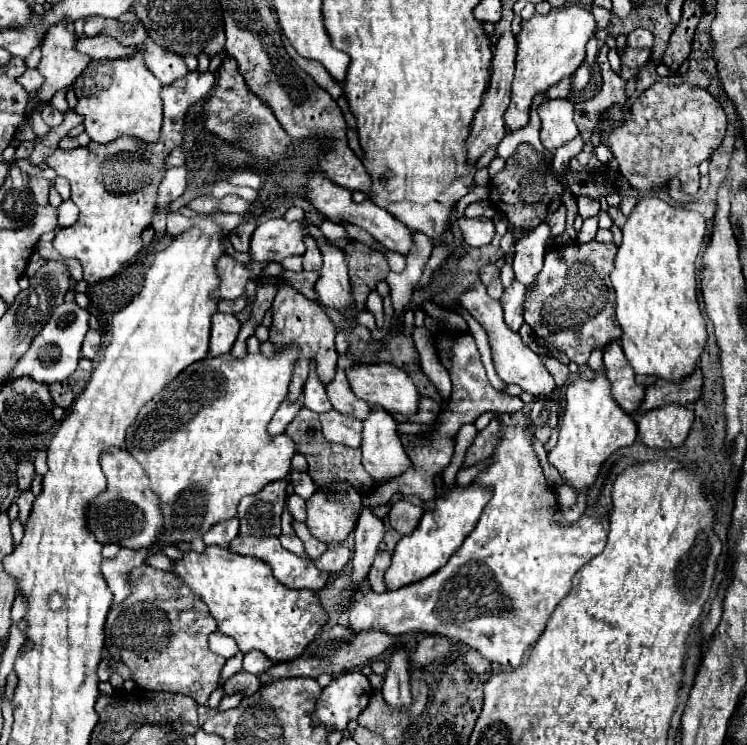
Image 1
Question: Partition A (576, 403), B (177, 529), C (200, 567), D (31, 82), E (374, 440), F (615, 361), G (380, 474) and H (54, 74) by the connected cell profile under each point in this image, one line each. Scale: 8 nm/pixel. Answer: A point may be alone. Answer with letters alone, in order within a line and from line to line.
A
B
C
D
E G
F
H

